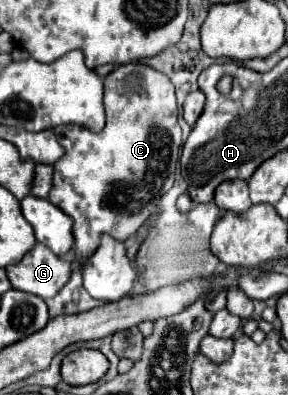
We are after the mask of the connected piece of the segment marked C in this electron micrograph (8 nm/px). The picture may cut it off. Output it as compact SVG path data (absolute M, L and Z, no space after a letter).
M137 63L117 67L103 81L107 123L101 133L91 133L79 125L59 125L53 129L65 153L53 165L53 189L49 193L49 201L73 219L73 251L77 267L83 267L87 263L87 257L95 253L95 247L99 247L103 235L115 237L117 241L127 241L131 235L139 231L145 219L159 205L163 193L167 193L173 187L173 175L181 147L175 87L171 85L167 75L151 69L149 65Z

